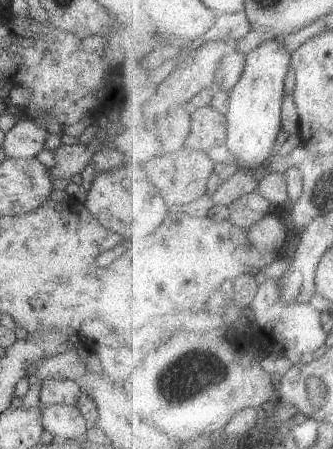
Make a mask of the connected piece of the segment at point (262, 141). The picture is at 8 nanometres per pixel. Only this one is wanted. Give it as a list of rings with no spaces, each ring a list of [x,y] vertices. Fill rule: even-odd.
[[[280,36],[265,37],[263,42],[247,55],[245,70],[239,84],[231,92],[230,111],[231,134],[229,146],[237,154],[239,162],[247,168],[259,168],[271,154],[277,154],[275,144],[283,130],[283,106],[287,76],[294,66],[294,53]]]

